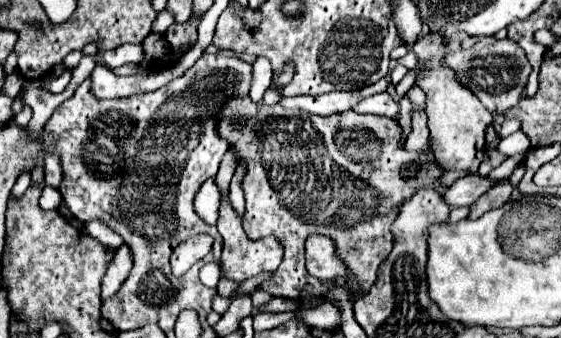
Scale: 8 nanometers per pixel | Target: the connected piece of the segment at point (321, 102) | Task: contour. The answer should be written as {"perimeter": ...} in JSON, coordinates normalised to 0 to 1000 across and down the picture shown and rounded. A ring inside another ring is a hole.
{"perimeter":[[[679,234],[668,251],[636,263],[636,269],[594,269],[579,281],[537,281],[537,287],[501,287],[501,317],[508,322],[537,322],[547,334],[565,334],[565,340],[594,340],[608,334],[629,317],[629,305],[640,305],[643,293],[679,275],[690,263],[690,240]]]}

